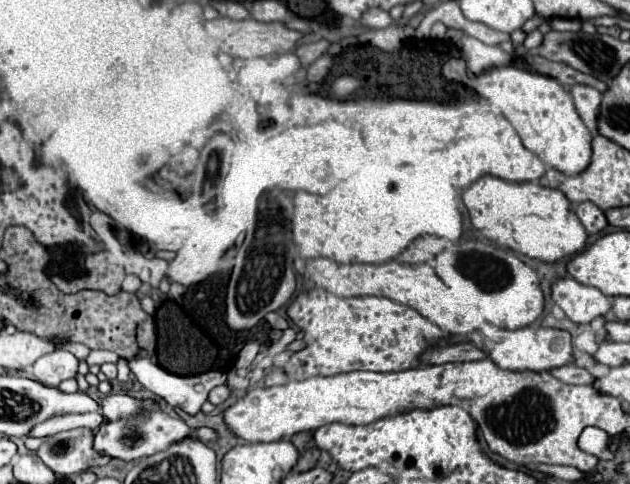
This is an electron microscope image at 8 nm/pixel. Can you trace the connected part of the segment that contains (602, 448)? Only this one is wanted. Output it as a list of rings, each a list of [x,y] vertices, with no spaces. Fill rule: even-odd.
[[[586,428],[578,440],[578,446],[598,458],[614,458],[614,454],[608,450],[608,436],[600,428]]]

